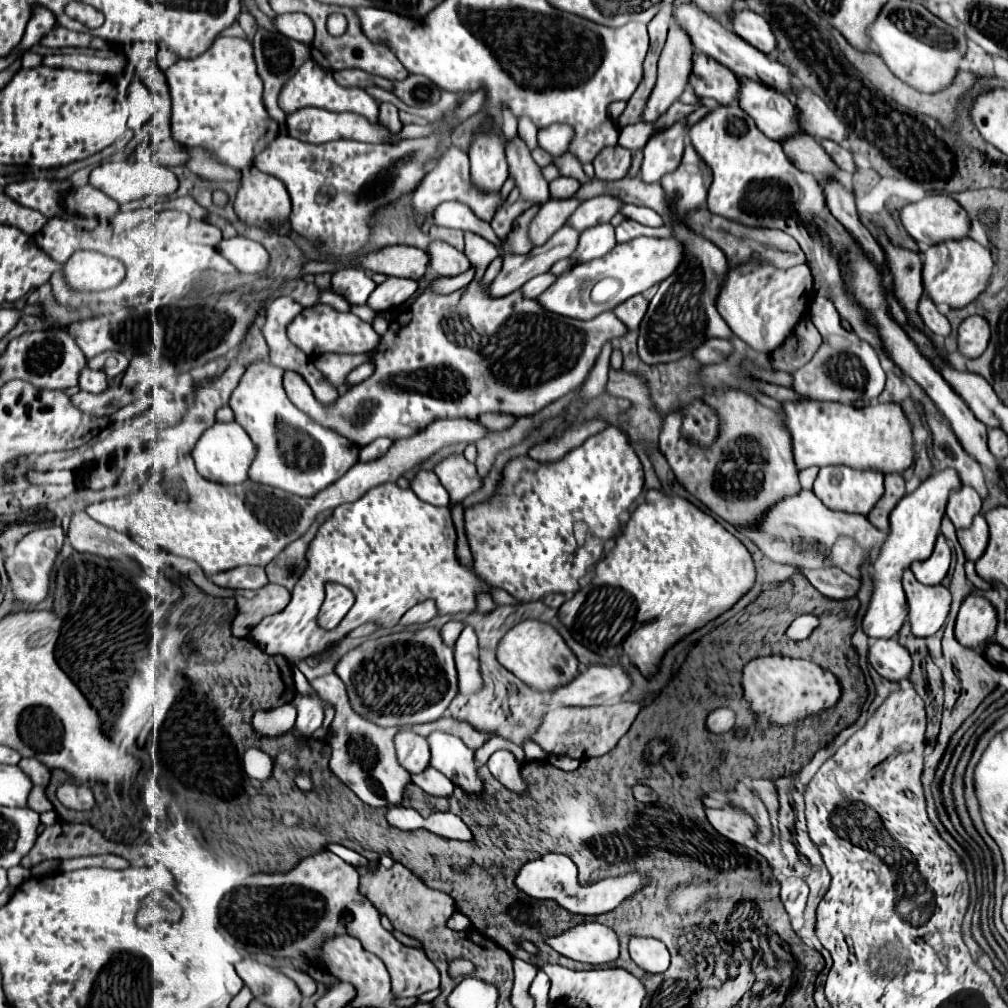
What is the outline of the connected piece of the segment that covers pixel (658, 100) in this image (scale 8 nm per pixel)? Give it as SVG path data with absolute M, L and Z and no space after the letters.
M673 21L669 27L667 43L659 57L659 73L657 85L647 101L643 121L655 121L661 113L665 113L671 103L679 99L683 87L689 81L693 69L693 43L687 31Z

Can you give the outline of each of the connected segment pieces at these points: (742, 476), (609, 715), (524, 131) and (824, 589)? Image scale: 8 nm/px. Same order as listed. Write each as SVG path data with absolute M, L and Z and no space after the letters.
M723 389L719 395L705 395L705 401L723 415L725 429L723 435L719 435L719 443L707 451L691 447L691 443L679 435L679 413L671 413L659 435L659 449L683 487L713 513L731 525L755 523L763 507L769 507L775 499L783 499L783 495L801 491L787 431L771 419L771 409L743 391Z
M617 703L609 707L555 707L549 709L531 735L531 741L537 743L549 755L567 755L573 759L601 757L609 753L617 741L629 731L635 715L641 705L637 703Z
M519 119L519 135L525 141L525 145L529 147L529 151L539 147L539 143L537 143L537 129L535 129L535 125L529 119Z
M811 569L811 571L801 571L811 585L823 593L825 597L831 599L845 599L845 597L853 597L857 587L859 587L859 579L839 571L839 569Z

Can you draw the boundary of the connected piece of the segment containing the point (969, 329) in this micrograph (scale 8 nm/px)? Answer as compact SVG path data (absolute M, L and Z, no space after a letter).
M979 315L967 317L957 329L957 349L965 359L979 357L989 343L987 321Z

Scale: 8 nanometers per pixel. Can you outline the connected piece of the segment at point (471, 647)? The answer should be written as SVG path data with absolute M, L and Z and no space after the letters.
M465 625L455 643L455 665L459 673L459 691L471 693L479 689L479 649L477 635L471 625Z

